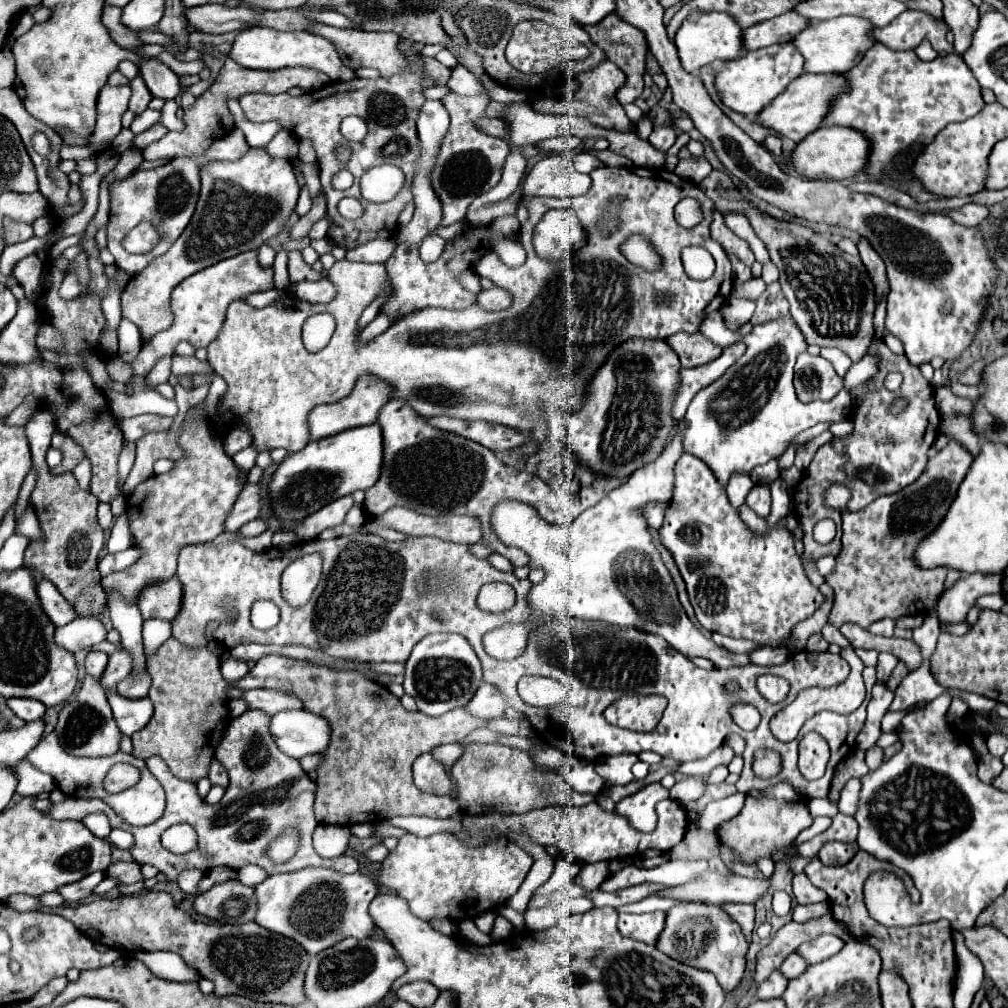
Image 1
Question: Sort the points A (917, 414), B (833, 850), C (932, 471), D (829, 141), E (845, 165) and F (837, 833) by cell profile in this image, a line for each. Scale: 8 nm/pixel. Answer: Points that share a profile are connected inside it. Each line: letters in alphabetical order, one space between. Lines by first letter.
A
B
C
D E
F

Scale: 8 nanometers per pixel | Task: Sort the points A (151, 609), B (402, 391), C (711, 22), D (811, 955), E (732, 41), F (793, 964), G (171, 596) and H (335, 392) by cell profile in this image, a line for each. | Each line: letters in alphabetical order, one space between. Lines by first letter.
A G
B H
C E
D
F

